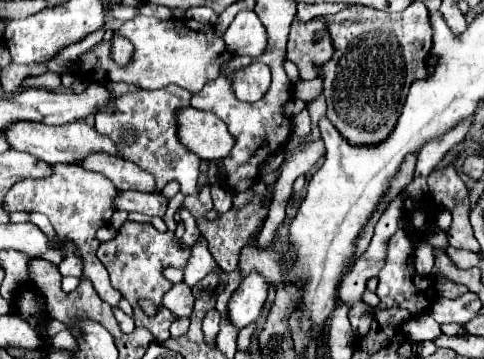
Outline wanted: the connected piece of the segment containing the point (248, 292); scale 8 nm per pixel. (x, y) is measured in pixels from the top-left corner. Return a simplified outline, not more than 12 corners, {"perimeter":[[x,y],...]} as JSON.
{"perimeter":[[245,276],[229,300],[231,324],[243,328],[263,310],[269,282]]}

